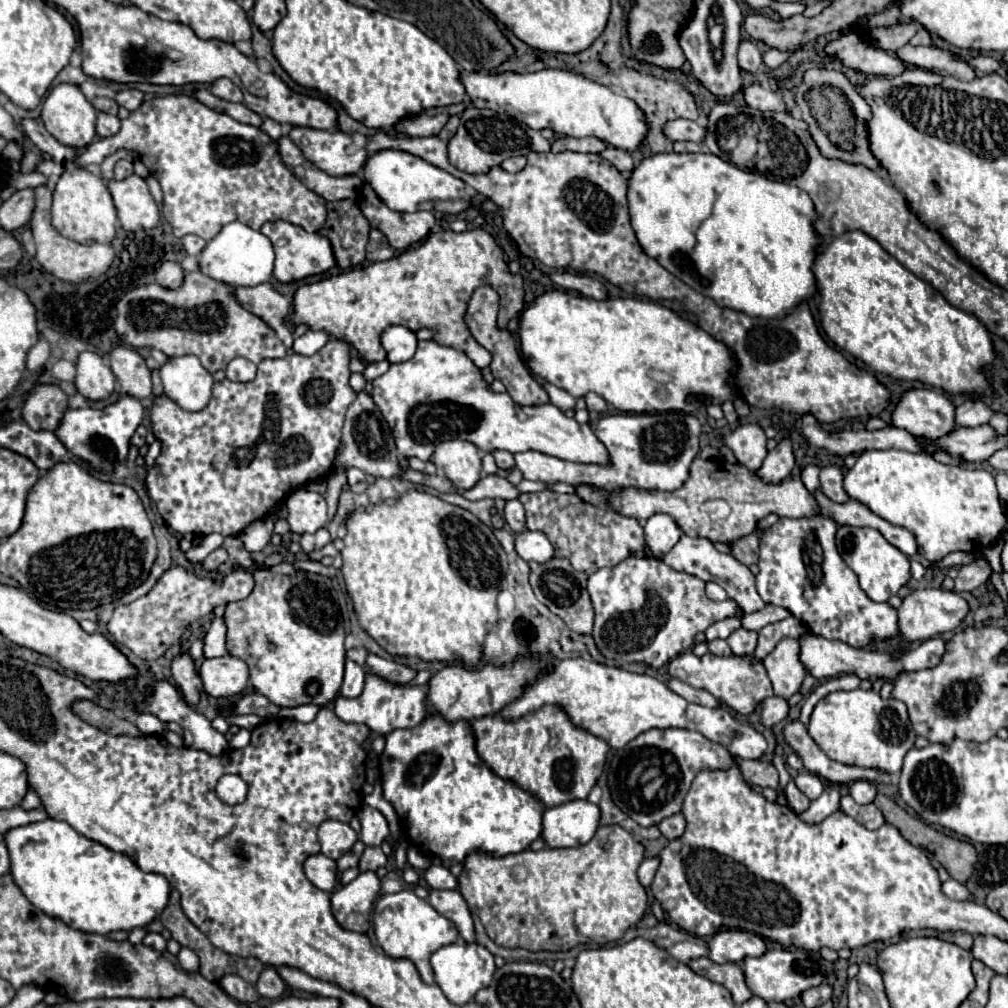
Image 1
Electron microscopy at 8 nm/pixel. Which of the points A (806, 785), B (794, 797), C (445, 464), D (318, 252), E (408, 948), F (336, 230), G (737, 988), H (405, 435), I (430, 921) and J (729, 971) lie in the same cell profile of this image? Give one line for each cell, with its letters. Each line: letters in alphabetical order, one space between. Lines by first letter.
A
B
C
D
E I
F
G J
H

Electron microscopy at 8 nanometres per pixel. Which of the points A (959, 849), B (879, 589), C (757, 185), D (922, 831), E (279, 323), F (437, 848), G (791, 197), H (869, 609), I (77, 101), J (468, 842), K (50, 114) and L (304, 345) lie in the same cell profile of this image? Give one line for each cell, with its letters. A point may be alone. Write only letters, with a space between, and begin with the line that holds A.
A D
B
C G
E
F J
H
I K
L

